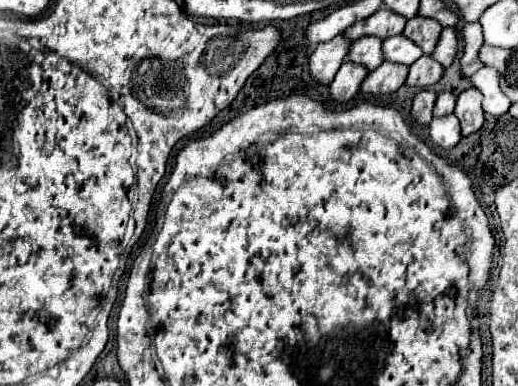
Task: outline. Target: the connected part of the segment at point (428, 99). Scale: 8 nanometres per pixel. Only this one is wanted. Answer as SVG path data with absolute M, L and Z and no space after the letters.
M423 88L415 94L413 98L413 116L419 124L429 124L431 118L433 118L433 104L435 104L435 98L437 94L429 88Z

